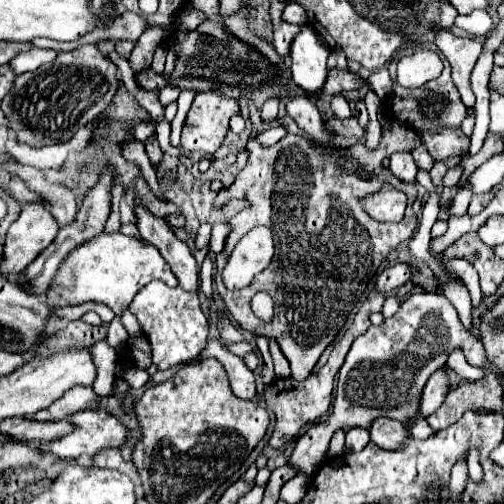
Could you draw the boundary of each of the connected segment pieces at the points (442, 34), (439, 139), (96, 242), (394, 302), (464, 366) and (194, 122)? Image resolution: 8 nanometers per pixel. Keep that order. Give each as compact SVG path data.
M433 29L435 33L435 45L441 49L441 53L447 57L453 69L453 81L461 93L463 105L469 109L475 105L475 95L471 91L471 69L477 63L477 57L481 53L481 43L475 39L455 37L447 29Z
M445 127L441 131L421 131L419 135L435 161L459 157L469 149L469 137L461 129Z
M101 233L91 241L77 245L65 261L59 265L49 289L47 289L47 305L51 309L67 307L67 305L81 305L87 301L105 303L115 311L115 319L107 327L107 343L111 347L127 343L129 335L119 315L129 309L133 297L139 293L141 287L151 283L153 279L163 281L165 285L173 287L173 271L167 263L163 263L161 253L149 245L147 241L137 241L133 237L125 237L123 233Z
M389 295L389 297L385 299L385 303L383 303L381 315L383 315L385 319L387 319L387 317L391 317L391 315L395 315L395 313L397 313L397 309L399 309L399 305L401 305L401 299L397 299L397 297Z
M455 349L455 353L451 355L451 359L449 359L449 365L461 375L461 377L465 377L465 379L471 379L471 381L475 381L475 379L485 379L485 373L483 373L483 369L477 369L477 367L471 367L467 361L465 361L465 357L463 357L463 353L459 353L459 349Z
M217 91L199 93L183 123L181 147L215 153L229 131L229 119L237 113L237 99L227 99Z

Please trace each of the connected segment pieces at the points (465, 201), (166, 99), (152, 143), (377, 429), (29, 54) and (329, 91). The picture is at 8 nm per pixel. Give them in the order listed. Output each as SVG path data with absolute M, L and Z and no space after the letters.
M463 189L461 193L457 193L457 195L449 201L449 205L447 205L449 217L453 217L453 215L465 215L465 213L467 213L467 207L469 207L469 201L471 201L469 189Z
M170 83L160 91L159 101L164 107L166 107L168 104L177 100L180 92L181 90L177 85Z
M155 133L145 139L145 151L147 151L153 167L157 167L157 165L161 163L161 159L163 159L163 151L161 151L161 147L159 147L159 143L157 143L157 135L155 135Z
M389 417L375 419L367 431L371 443L375 443L381 449L397 449L409 437L409 433L403 433L403 425Z
M31 47L29 51L21 51L17 53L11 61L9 61L9 67L15 69L13 73L23 73L23 71L33 71L37 67L41 67L43 63L49 63L55 59L55 51L47 51L47 49L37 49L37 47Z
M331 69L321 95L325 95L325 97L333 97L333 95L343 93L343 91L359 89L359 87L363 87L365 83L367 83L365 79L357 77L357 75L351 73L349 69Z

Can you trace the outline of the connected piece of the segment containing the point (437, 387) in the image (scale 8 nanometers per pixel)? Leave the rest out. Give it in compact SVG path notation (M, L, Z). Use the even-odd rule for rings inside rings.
M439 369L437 373L433 373L423 389L423 395L421 395L421 405L419 405L419 415L421 417L429 417L445 399L449 391L449 385L447 385L447 375L443 369Z

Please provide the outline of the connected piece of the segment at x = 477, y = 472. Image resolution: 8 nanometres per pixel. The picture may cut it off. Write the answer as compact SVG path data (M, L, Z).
M478 450L469 451L467 466L470 478L475 482L480 482L484 474L480 464L480 453Z

